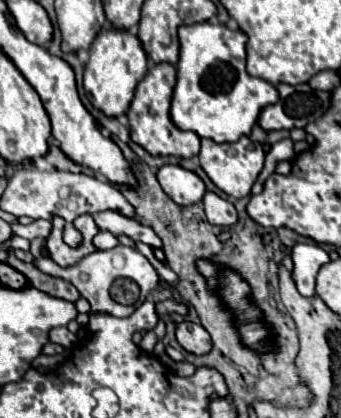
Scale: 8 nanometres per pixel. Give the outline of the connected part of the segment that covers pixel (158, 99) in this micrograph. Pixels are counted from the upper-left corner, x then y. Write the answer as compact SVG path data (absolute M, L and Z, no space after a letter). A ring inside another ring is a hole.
M156 64L152 70L136 86L134 100L128 110L130 120L130 138L148 150L152 156L178 156L178 158L192 158L200 152L200 136L194 132L178 130L170 120L170 100L172 90L176 86L176 68L172 64Z

